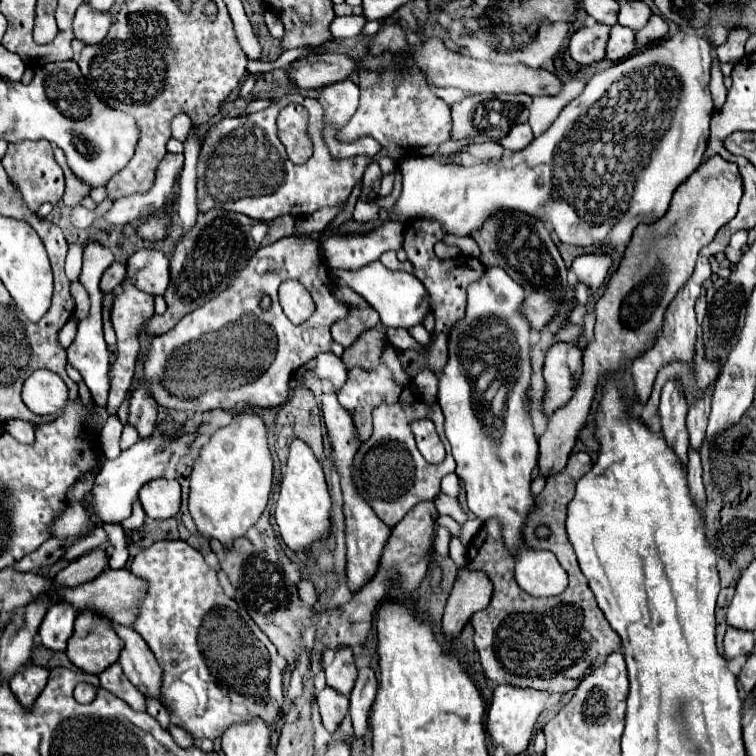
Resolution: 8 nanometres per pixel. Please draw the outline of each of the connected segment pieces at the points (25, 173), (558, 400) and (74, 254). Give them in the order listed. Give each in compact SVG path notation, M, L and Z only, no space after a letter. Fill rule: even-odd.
M40 139L40 141L20 141L20 143L8 145L8 151L2 159L2 165L4 165L8 177L12 179L12 183L16 185L16 189L20 191L26 207L32 213L36 213L42 203L56 205L62 199L64 175L62 175L62 169L58 167L58 163L54 161L52 145L48 141Z
M554 343L544 361L544 415L550 417L558 407L566 405L582 373L582 349L574 343Z
M76 245L70 247L65 261L65 273L68 279L73 282L77 281L82 268L83 250Z

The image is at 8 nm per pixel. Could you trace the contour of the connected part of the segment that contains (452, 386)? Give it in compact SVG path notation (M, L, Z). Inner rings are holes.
M486 269L484 277L476 285L468 287L466 317L458 321L448 341L448 365L442 371L438 383L438 403L444 411L444 431L452 445L456 459L456 475L464 481L466 499L470 511L480 519L488 521L496 517L502 527L502 541L516 559L514 579L522 591L534 597L548 597L562 593L568 585L568 573L558 563L552 551L540 551L524 545L524 525L532 509L536 509L536 495L532 493L532 471L538 465L538 439L532 431L532 421L524 413L524 393L530 387L530 327L520 315L520 303L526 291L504 271Z

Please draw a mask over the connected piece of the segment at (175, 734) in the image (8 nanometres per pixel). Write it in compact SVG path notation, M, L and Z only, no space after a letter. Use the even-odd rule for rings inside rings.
M170 723L170 727L168 727L168 733L172 735L172 739L180 745L180 747L190 747L192 743L194 743L194 739L192 739L192 735L190 733L184 733L180 727L176 727L174 723Z

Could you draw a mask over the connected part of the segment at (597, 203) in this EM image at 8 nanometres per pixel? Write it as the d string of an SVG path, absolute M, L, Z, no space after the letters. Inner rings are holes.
M706 25L702 29L678 31L666 41L596 73L586 83L584 91L562 109L558 119L542 135L528 147L514 151L510 157L498 161L488 159L470 167L456 163L444 165L438 163L436 157L410 157L398 161L404 187L392 211L388 211L386 221L394 221L396 217L404 223L428 217L438 221L448 235L472 237L474 231L482 229L486 219L506 209L548 221L566 245L626 247L640 223L656 223L656 219L668 211L674 189L688 179L704 159L714 113L708 83L716 47L706 33L702 35L700 31L706 31Z

